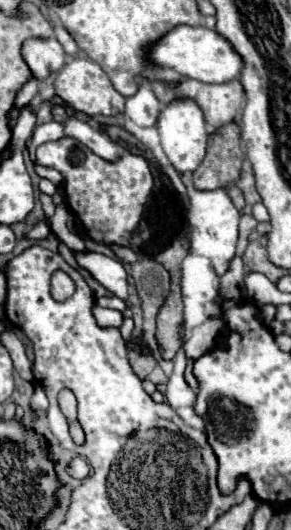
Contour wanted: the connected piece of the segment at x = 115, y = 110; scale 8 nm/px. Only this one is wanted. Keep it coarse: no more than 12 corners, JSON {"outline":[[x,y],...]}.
{"outline":[[88,58],[68,60],[56,94],[80,112],[118,116],[126,98]]}

